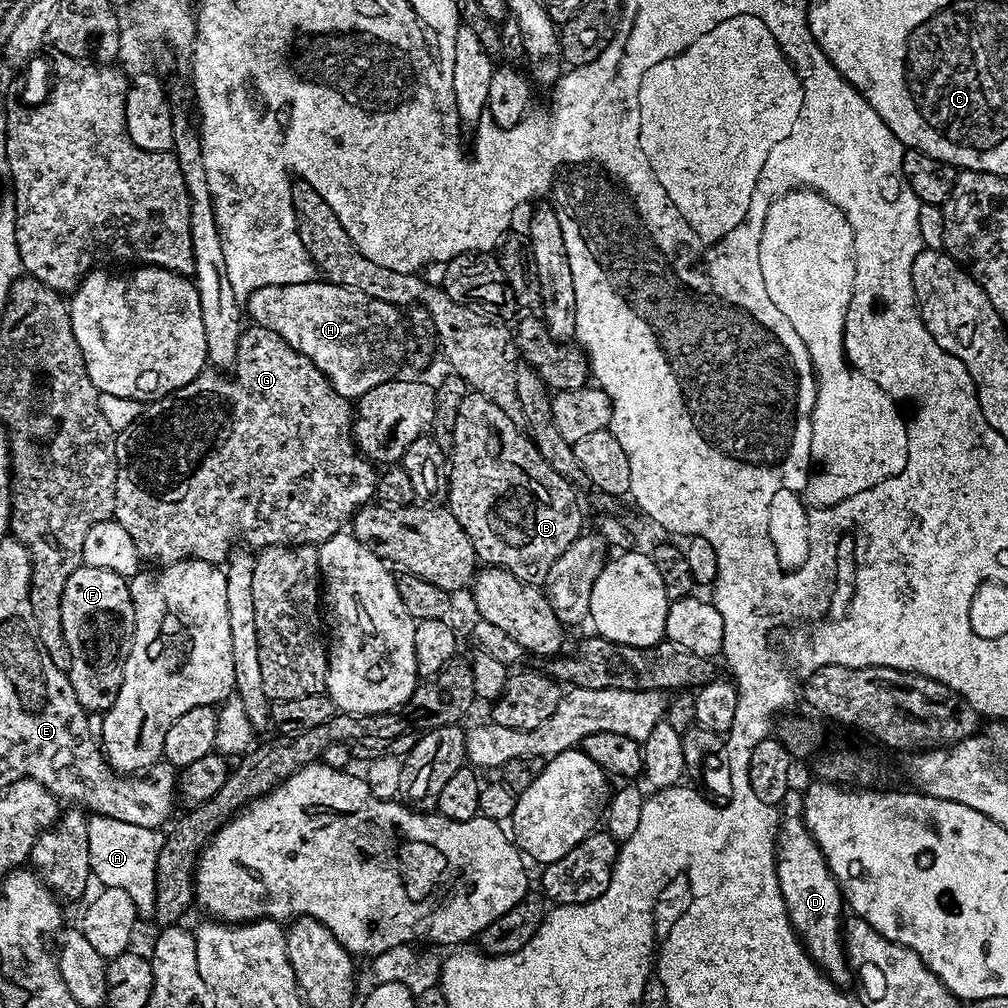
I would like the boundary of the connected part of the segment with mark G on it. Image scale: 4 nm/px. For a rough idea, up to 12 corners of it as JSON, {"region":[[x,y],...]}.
{"region":[[240,335],[116,438],[141,561],[319,546],[375,497],[349,397]]}

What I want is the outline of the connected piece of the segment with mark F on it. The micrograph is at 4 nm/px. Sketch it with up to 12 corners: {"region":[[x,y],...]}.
{"region":[[84,564],[62,590],[78,702],[103,714],[136,633],[129,581]]}

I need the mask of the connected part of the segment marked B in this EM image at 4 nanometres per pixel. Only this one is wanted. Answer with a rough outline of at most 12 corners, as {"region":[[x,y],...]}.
{"region":[[480,392],[455,405],[448,511],[540,586],[577,489]]}

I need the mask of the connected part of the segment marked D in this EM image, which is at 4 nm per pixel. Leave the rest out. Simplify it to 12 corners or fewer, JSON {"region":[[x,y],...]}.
{"region":[[799,815],[776,873],[804,951],[837,986],[850,965],[846,901]]}

